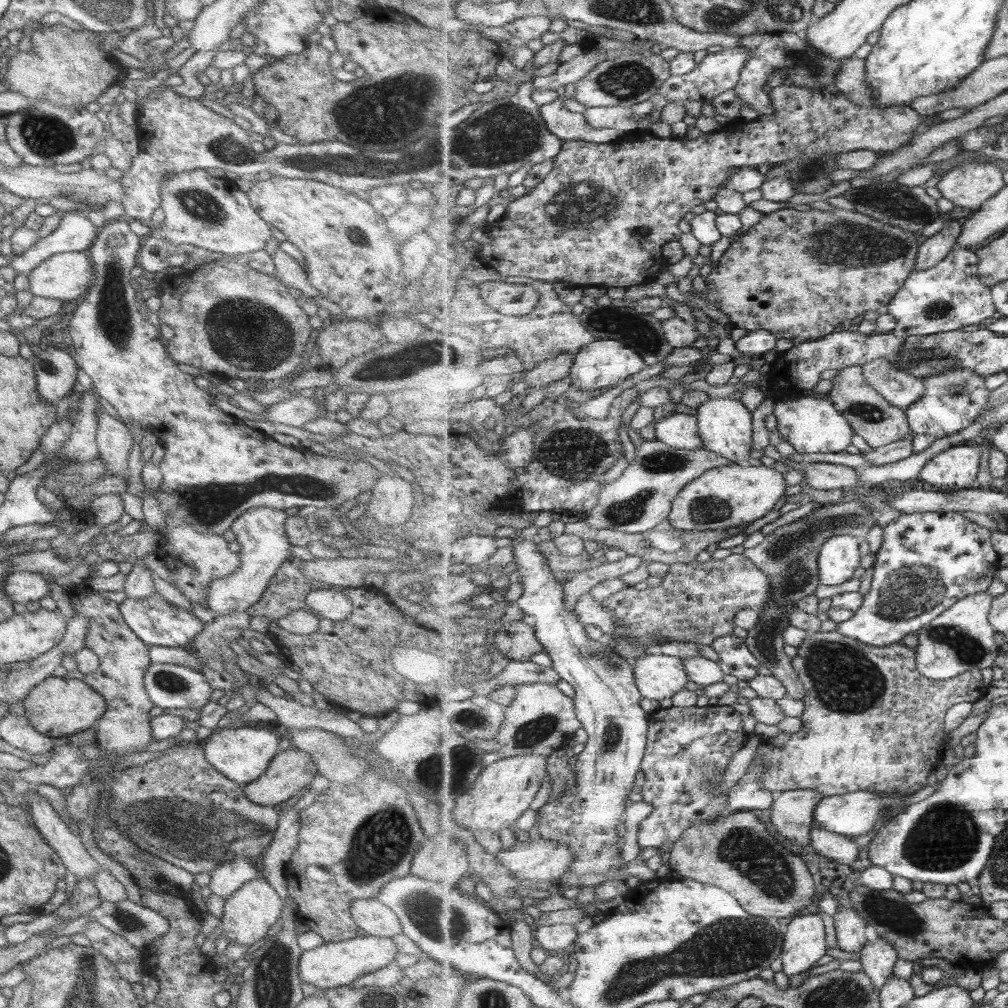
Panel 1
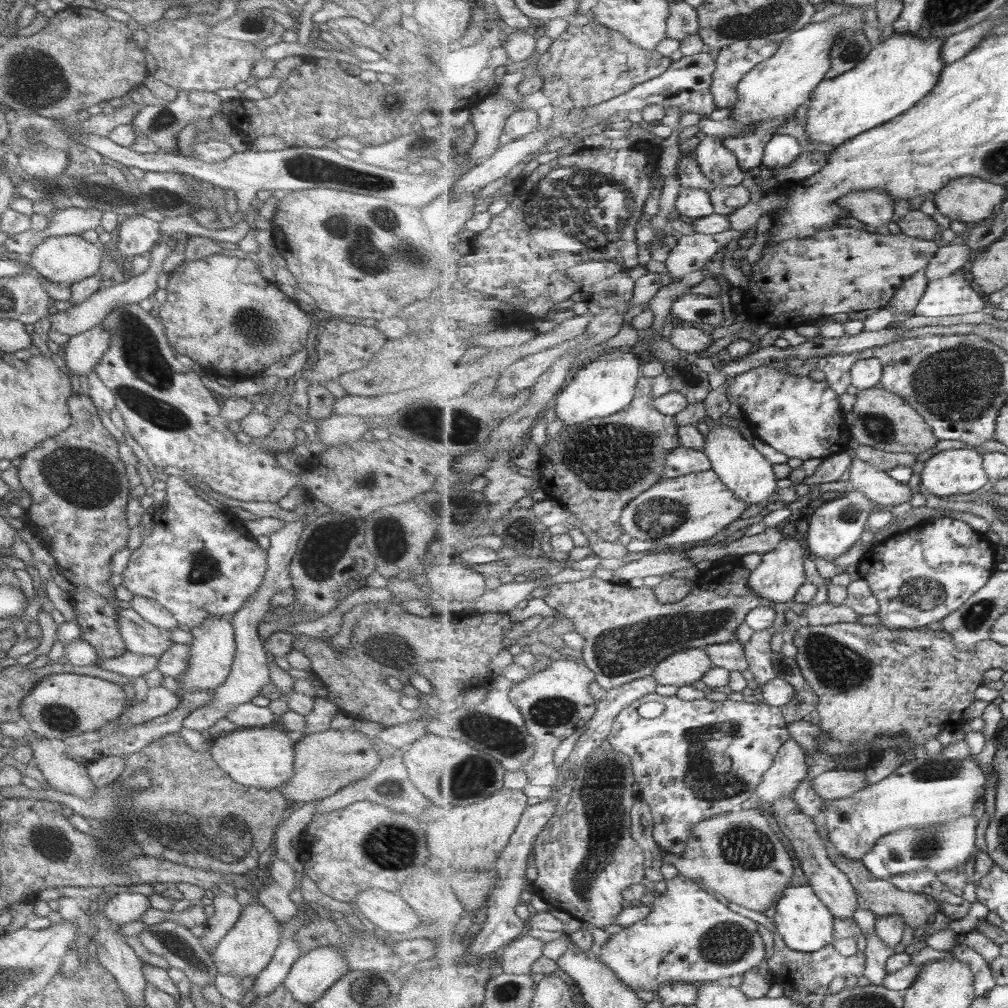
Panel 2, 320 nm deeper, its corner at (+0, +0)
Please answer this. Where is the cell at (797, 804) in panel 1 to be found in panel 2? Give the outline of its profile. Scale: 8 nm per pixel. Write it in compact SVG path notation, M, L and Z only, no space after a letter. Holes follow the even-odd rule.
M834 768L814 778L815 792L824 801L849 798L869 786L865 771L855 769Z

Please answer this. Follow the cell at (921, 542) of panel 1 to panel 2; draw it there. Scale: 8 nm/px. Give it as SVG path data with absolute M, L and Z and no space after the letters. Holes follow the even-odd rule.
M929 518L906 531L899 531L866 550L857 571L867 580L881 608L877 616L881 625L893 630L918 629L939 622L959 610L979 593L994 576L997 563L997 547L985 533L975 532L967 522L955 518Z

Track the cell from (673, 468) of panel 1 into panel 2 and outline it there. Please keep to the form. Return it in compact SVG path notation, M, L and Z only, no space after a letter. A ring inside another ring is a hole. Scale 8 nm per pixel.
M680 447L667 455L664 478L677 478L711 469L711 460L704 451Z

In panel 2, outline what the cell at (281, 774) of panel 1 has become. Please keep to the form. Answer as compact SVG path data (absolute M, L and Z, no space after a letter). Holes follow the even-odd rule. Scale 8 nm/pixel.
M353 728L347 730L327 729L303 734L294 743L293 774L287 782L276 789L290 805L313 803L322 800L340 788L365 778L379 764L379 755L373 748L373 740Z

